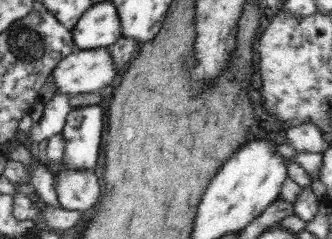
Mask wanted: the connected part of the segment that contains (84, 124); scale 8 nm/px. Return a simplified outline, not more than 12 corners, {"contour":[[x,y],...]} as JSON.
{"contour":[[71,110],[50,172],[96,175],[106,110]]}

